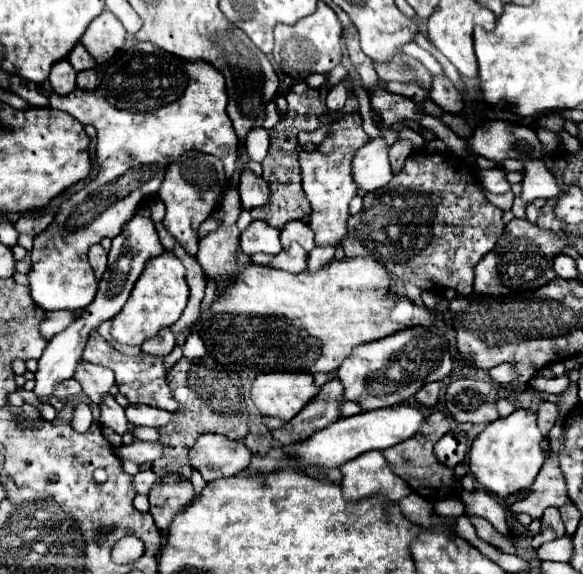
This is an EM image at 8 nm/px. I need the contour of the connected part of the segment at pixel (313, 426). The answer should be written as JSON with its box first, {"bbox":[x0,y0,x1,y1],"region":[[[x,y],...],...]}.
{"bbox":[272,379,344,447],"region":[[[332,379],[320,387],[320,393],[292,421],[282,429],[272,431],[272,437],[284,447],[304,441],[308,435],[324,429],[324,425],[330,425],[340,417],[340,401],[344,401],[342,385],[338,379]]]}

